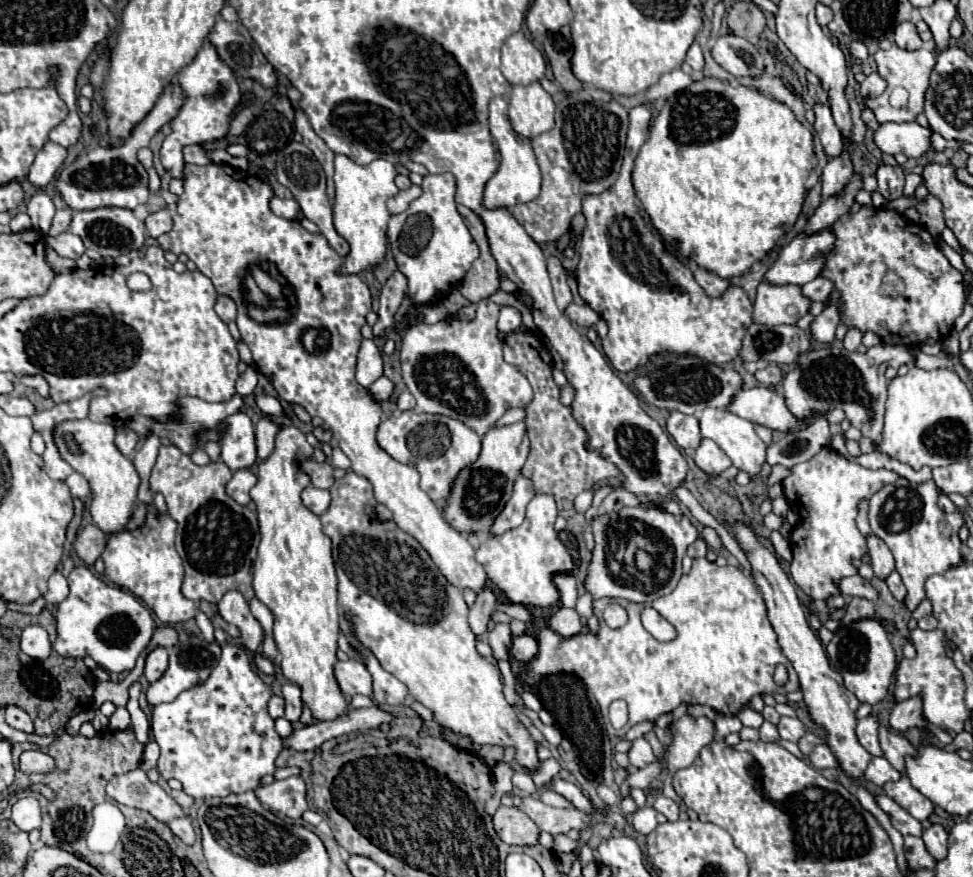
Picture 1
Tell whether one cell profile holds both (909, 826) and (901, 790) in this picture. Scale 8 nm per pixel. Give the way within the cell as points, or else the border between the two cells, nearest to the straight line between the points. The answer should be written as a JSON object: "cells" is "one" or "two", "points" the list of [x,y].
{"cells":"two","points":[[881,792],[896,801],[914,819],[921,822]]}

